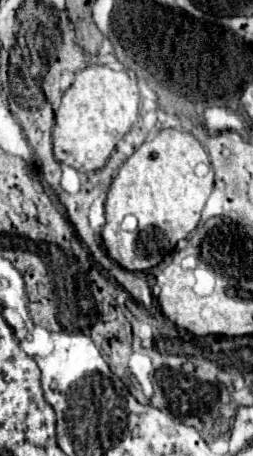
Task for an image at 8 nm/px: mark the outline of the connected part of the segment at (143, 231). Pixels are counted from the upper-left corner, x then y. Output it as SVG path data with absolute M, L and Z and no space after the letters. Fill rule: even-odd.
M162 130L154 138L146 140L120 168L116 174L108 198L106 198L106 224L102 228L102 242L110 258L114 258L126 270L148 270L162 262L170 254L178 240L186 238L200 222L202 208L214 188L214 172L202 144L184 130ZM132 214L138 218L138 228L134 232L122 230L122 220Z

